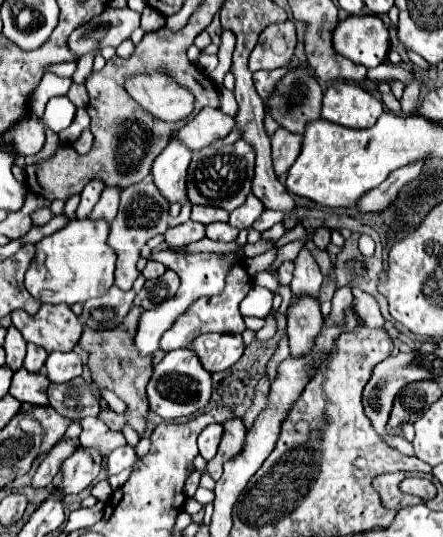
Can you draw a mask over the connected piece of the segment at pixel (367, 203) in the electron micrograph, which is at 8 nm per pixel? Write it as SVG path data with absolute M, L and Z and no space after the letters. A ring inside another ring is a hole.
M415 162L415 164L393 170L393 174L389 174L389 178L385 178L385 182L381 182L381 186L365 192L359 198L359 202L355 204L355 208L359 212L383 212L397 200L399 190L421 174L421 168L423 168L423 162Z

